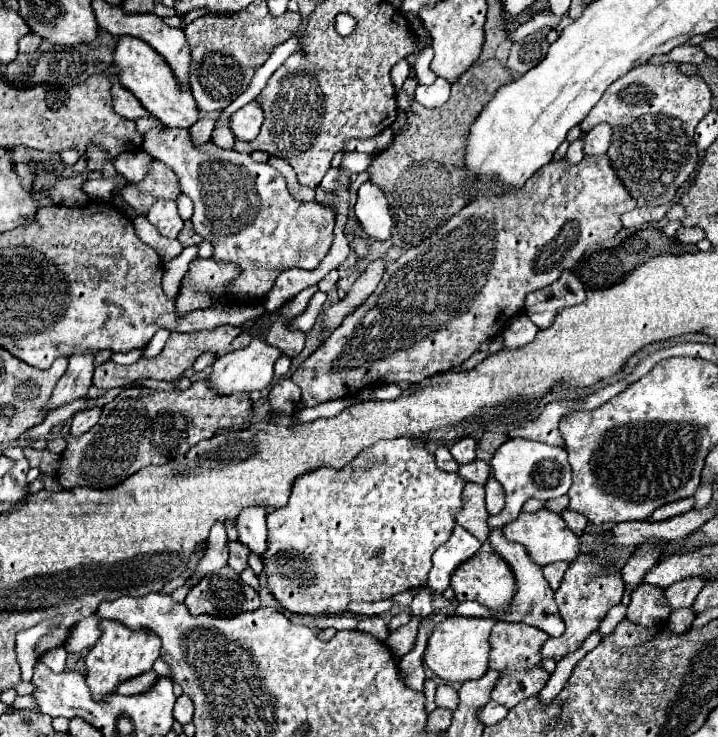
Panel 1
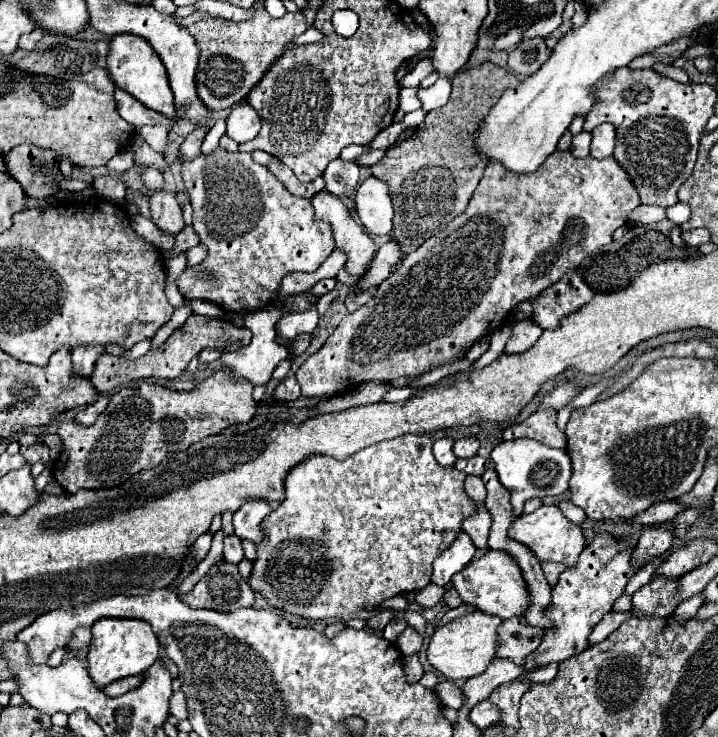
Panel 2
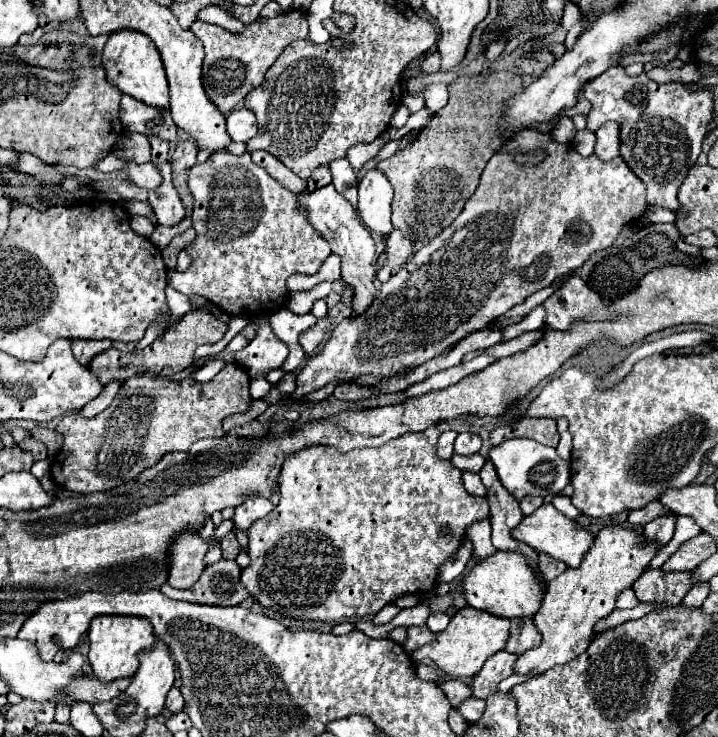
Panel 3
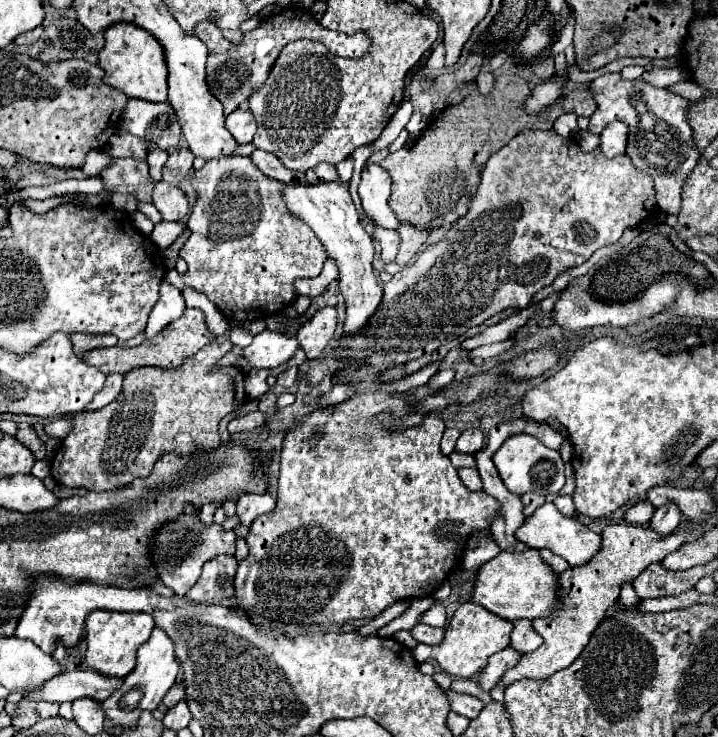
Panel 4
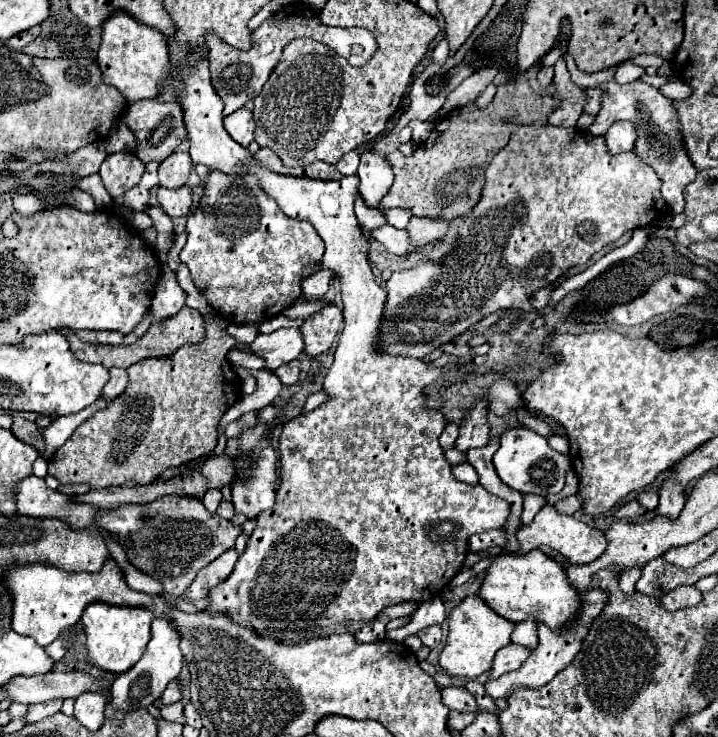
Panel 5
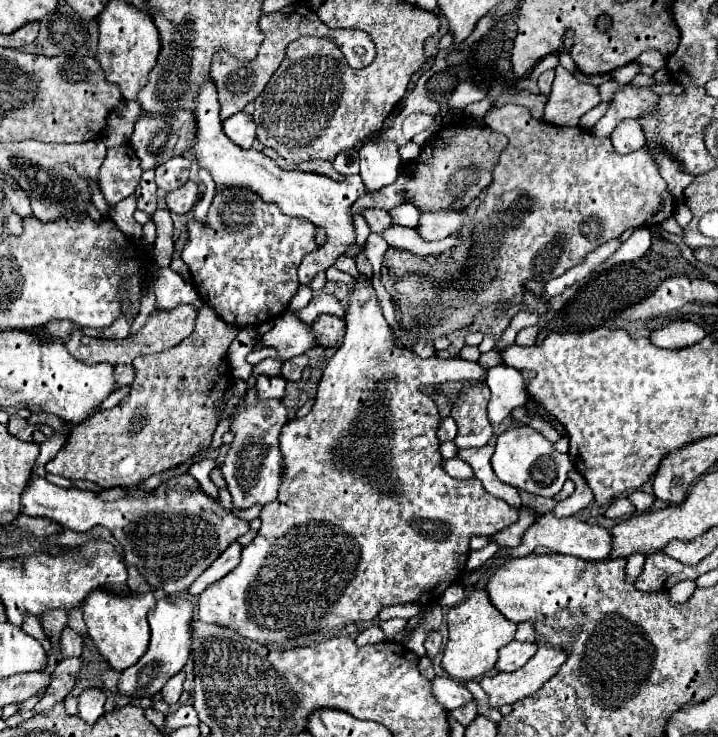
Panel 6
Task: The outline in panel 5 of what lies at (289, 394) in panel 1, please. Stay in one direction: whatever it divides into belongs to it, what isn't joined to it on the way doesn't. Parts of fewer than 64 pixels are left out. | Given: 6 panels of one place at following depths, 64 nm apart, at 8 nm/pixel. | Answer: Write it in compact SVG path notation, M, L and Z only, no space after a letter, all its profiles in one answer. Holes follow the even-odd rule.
M292 360L290 364L286 366L280 366L274 374L278 376L278 380L284 384L284 386L290 386L290 384L296 384L298 382L298 374L300 374L300 368L298 368L298 360Z

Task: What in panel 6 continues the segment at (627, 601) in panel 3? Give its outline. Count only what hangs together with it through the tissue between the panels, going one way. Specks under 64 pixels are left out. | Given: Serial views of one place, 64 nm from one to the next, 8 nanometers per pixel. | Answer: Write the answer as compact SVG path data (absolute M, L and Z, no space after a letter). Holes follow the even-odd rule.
M630 556L628 558L628 564L626 564L626 582L628 584L634 584L636 582L636 578L642 572L644 560L646 560L646 556Z

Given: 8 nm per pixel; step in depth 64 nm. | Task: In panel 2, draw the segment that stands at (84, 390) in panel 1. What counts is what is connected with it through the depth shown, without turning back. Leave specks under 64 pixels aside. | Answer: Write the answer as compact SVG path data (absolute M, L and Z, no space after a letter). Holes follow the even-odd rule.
M80 346L72 350L72 370L80 378L90 378L96 360L102 356L104 346Z

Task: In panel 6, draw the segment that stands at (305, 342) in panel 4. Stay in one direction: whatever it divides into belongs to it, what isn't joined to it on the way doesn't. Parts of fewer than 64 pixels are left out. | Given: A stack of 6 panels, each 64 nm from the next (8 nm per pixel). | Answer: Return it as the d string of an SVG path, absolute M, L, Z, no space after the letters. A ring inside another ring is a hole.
M320 314L312 322L312 330L316 332L316 342L320 348L330 348L338 342L338 338L344 334L344 318L336 314Z

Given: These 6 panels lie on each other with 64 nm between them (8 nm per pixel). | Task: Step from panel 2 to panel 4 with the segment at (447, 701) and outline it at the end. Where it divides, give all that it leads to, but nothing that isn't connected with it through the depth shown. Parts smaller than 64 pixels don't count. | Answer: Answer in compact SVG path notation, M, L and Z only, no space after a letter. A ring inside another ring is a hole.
M452 680L452 684L450 684L448 690L452 690L452 692L460 692L460 694L476 696L476 698L480 698L484 704L488 704L488 702L492 700L490 694L480 692L480 688L478 688L478 684L476 684L474 680Z

